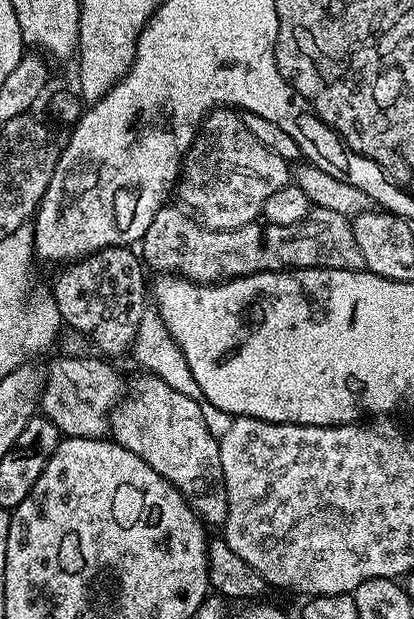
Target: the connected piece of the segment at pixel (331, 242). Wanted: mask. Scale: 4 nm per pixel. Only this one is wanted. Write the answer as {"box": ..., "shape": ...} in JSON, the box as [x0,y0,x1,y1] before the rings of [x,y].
{"box":[142,206,364,284],"shape":[[[165,206],[158,210],[150,230],[146,230],[142,241],[142,260],[156,274],[183,276],[185,280],[194,280],[197,284],[214,284],[221,280],[233,280],[239,276],[249,276],[259,272],[286,272],[290,268],[333,268],[334,270],[361,271],[364,268],[362,250],[354,242],[354,230],[349,217],[334,214],[334,210],[316,206],[309,211],[302,222],[294,226],[278,226],[267,222],[253,222],[225,232],[216,232],[205,228],[195,215],[189,214],[183,207]]]}

